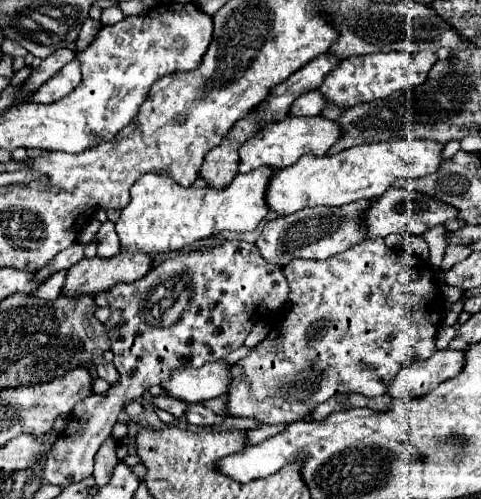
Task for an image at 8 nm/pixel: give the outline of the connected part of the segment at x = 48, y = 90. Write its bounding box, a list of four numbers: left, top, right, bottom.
[31,59,81,103]

